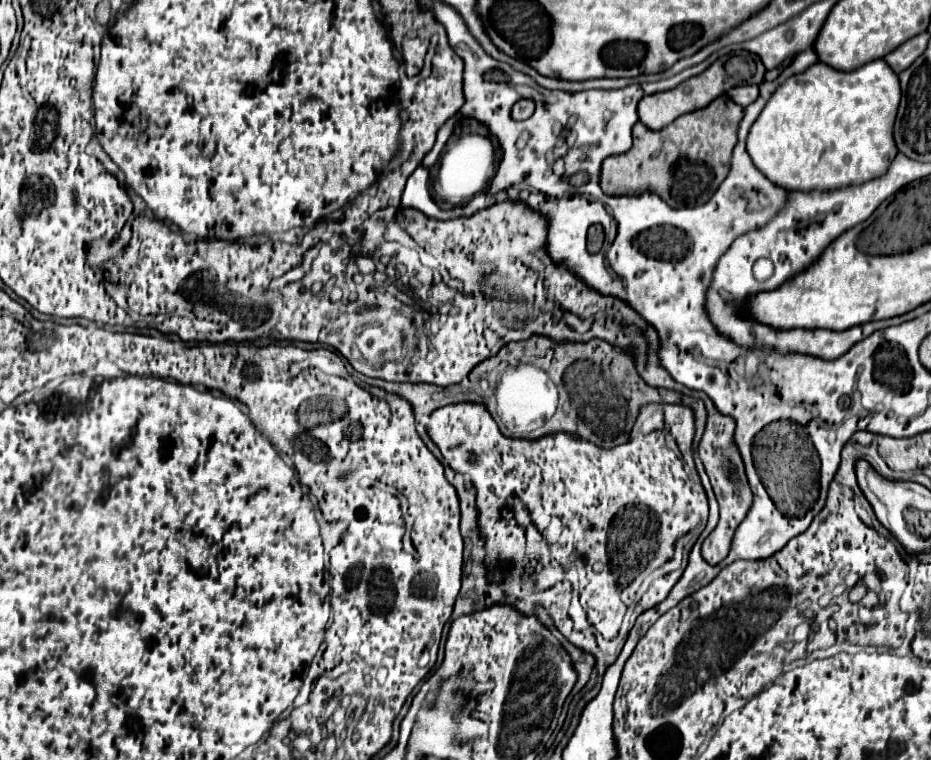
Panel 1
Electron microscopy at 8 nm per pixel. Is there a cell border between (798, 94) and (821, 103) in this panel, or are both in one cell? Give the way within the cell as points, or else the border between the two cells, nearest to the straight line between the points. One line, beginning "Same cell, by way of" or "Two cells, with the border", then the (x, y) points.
Same cell, by way of (825, 101)

